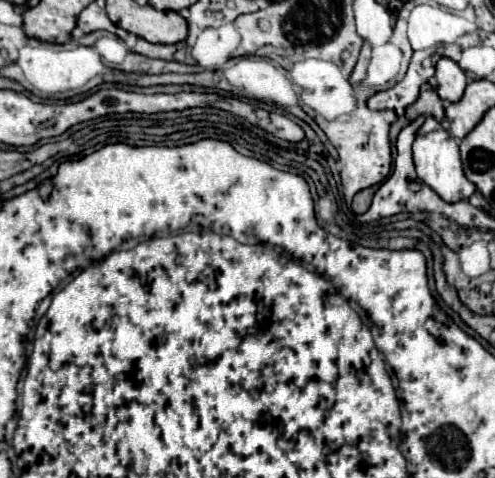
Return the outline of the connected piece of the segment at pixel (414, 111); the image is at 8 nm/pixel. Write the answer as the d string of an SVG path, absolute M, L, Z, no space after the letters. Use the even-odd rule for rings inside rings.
M425 83L425 85L421 87L419 99L417 99L413 105L409 105L407 111L405 111L405 117L407 117L409 121L417 119L419 115L431 115L431 117L435 117L437 121L441 121L441 119L445 117L443 101L439 99L437 91L435 91L429 83Z

